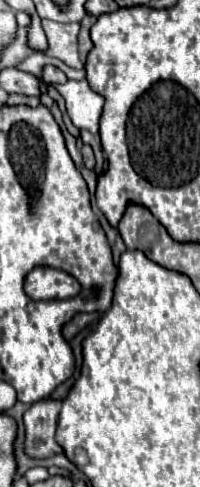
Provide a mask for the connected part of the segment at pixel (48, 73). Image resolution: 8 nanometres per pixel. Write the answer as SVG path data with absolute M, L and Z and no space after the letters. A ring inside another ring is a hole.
M44 66L44 70L42 70L42 80L44 80L46 84L56 86L56 84L66 82L68 78L66 78L66 74L64 74L62 70L58 70L58 68L54 68L54 66Z

